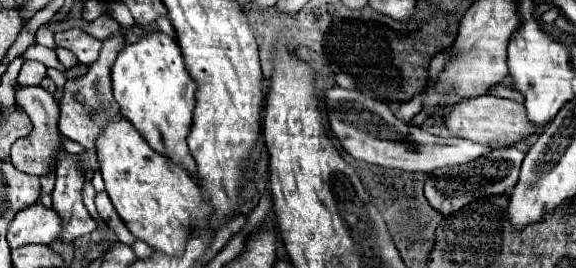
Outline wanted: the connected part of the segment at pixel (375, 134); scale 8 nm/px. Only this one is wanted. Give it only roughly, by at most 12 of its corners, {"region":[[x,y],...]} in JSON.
{"region":[[325,90],[353,158],[431,174],[501,148],[433,136],[381,100]]}

